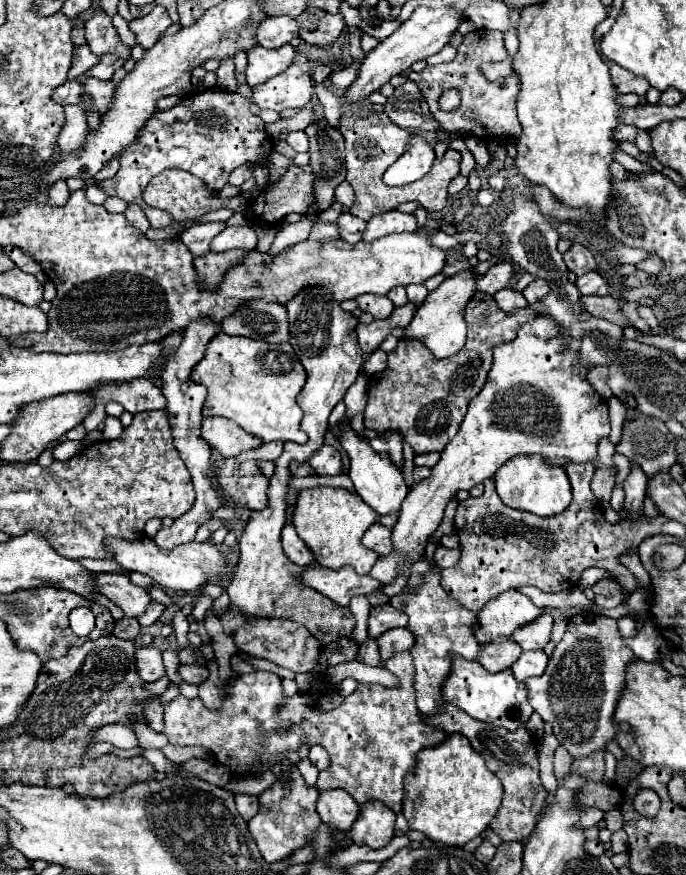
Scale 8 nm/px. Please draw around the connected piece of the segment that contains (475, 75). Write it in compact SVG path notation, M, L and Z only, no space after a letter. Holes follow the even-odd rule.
M474 30L464 36L462 44L458 46L458 56L448 64L436 64L426 66L422 72L408 72L408 80L416 82L424 100L430 106L430 112L440 122L444 130L460 130L460 132L472 132L476 138L494 136L498 140L506 140L506 134L510 140L516 140L520 136L520 122L516 116L516 98L520 90L520 80L516 74L488 82L480 74L480 64L484 62L500 62L508 58L508 52L504 48L504 38L498 30ZM446 90L458 90L460 92L460 106L456 112L440 112L438 100L442 92Z

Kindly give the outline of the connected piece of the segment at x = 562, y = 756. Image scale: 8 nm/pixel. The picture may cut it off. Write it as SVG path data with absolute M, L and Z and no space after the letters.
M558 746L556 754L554 754L554 774L559 782L570 772L571 763L572 759L568 750L564 746Z

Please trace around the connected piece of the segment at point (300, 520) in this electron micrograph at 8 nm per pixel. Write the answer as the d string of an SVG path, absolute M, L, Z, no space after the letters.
M310 488L302 490L294 510L292 524L296 526L298 536L314 554L316 562L324 568L340 570L342 566L352 566L358 574L368 574L376 564L378 554L364 548L360 538L376 522L376 512L362 502L360 496L350 494L342 488Z

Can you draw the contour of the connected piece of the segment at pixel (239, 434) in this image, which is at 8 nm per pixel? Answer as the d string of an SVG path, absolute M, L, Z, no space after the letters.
M204 418L202 420L202 438L224 458L238 456L244 450L260 448L264 442L240 430L232 420L226 418Z

